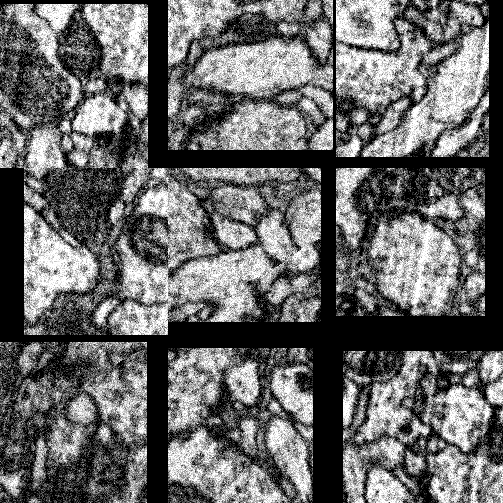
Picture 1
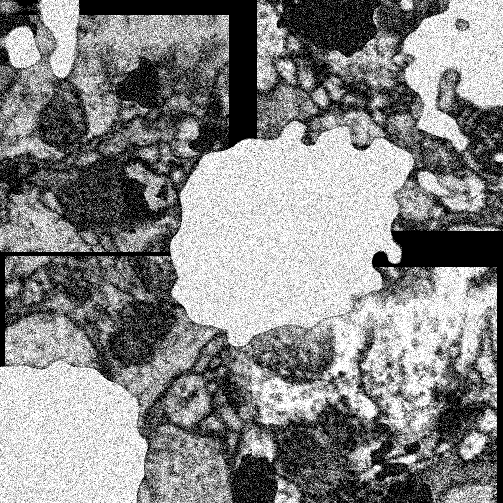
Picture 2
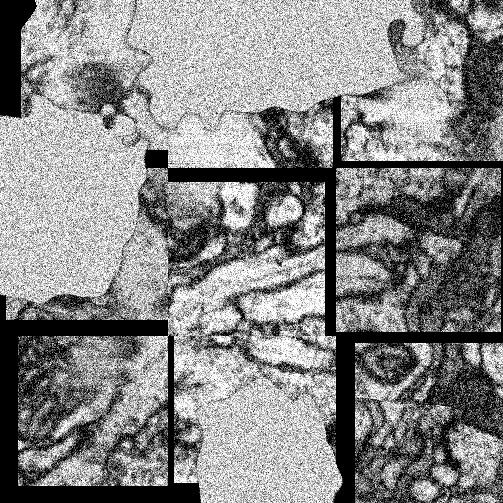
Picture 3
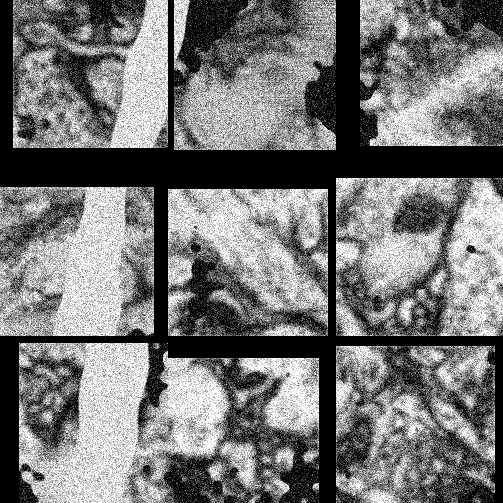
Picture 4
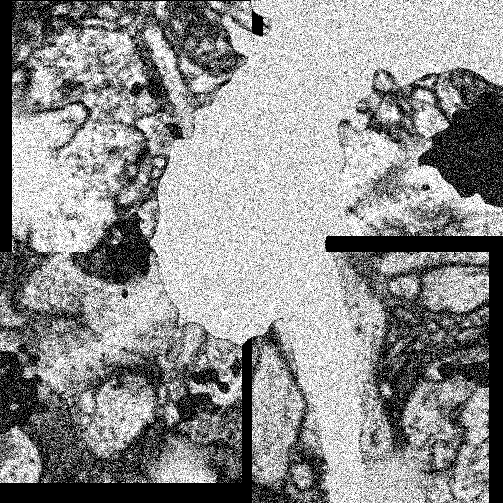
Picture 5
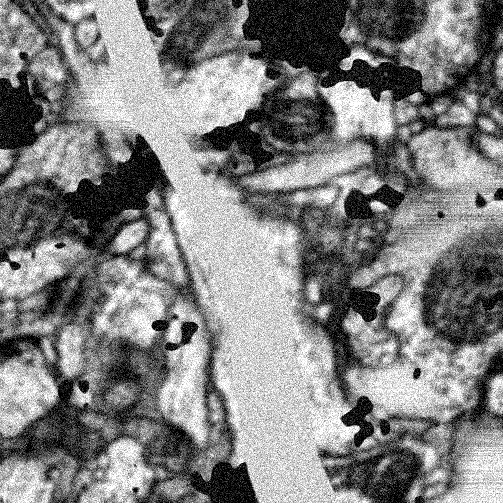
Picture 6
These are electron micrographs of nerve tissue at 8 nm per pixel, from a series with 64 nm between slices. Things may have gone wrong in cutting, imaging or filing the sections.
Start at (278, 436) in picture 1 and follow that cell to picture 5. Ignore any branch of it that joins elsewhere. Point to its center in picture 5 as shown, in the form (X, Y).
(460, 290)

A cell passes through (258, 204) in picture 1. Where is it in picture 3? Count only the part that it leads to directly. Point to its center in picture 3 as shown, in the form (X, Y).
(279, 349)

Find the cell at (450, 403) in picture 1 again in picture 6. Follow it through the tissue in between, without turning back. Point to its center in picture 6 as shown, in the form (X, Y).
(360, 93)

